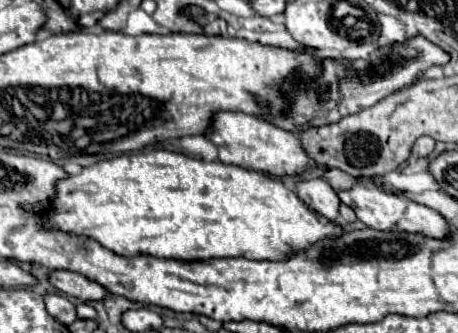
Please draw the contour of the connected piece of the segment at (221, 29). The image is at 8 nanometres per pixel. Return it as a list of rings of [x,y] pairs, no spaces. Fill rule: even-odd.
[[[215,17],[215,19],[211,19],[211,21],[203,27],[203,31],[205,31],[207,35],[225,35],[225,21],[219,19],[219,17]]]

